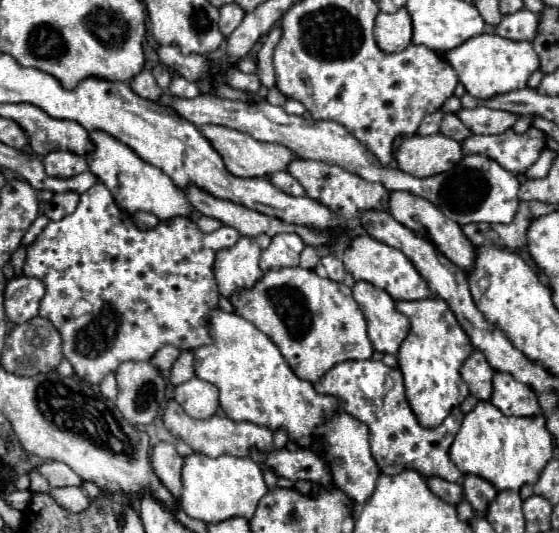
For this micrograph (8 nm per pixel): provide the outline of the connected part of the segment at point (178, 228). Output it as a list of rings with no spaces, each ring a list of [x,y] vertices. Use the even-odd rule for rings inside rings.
[[[98,182],[98,184],[94,184],[90,190],[86,190],[80,196],[80,204],[78,204],[74,214],[68,214],[68,216],[64,216],[58,222],[48,222],[48,226],[40,232],[40,236],[28,246],[28,256],[26,256],[26,262],[24,262],[24,276],[34,276],[34,278],[44,282],[46,294],[44,294],[44,298],[40,302],[40,316],[48,318],[54,324],[54,328],[60,332],[64,358],[70,360],[70,364],[74,366],[76,376],[86,380],[86,382],[90,382],[90,384],[100,384],[102,378],[106,374],[114,372],[122,362],[128,362],[128,360],[136,360],[136,362],[138,360],[150,360],[154,356],[154,352],[158,348],[162,348],[164,344],[172,344],[172,346],[176,346],[180,350],[182,348],[194,350],[194,348],[198,348],[202,344],[210,344],[212,342],[210,336],[208,336],[208,316],[210,316],[210,310],[214,310],[218,306],[218,296],[220,296],[216,280],[214,280],[214,274],[212,274],[214,256],[216,256],[218,250],[234,246],[238,238],[240,238],[238,230],[234,230],[230,226],[222,226],[222,228],[218,228],[214,232],[202,232],[198,228],[198,224],[192,218],[186,218],[186,216],[174,216],[174,218],[168,218],[168,220],[160,222],[152,230],[140,230],[140,228],[136,228],[132,218],[124,210],[118,208],[118,204],[112,198],[110,190],[102,182]]]

